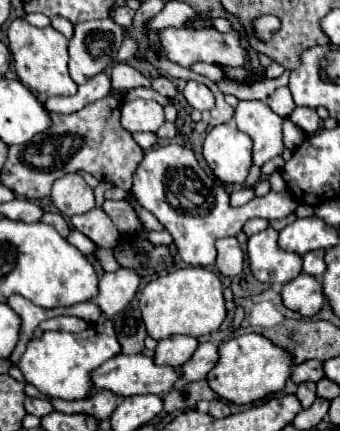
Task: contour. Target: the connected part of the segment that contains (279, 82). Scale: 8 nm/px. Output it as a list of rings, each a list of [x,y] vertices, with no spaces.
[[[285,70],[279,79],[265,79],[259,83],[231,83],[228,81],[219,81],[217,86],[225,95],[233,93],[239,99],[259,99],[259,101],[267,101],[269,95],[277,89],[277,87],[287,86],[289,82],[290,71]]]

